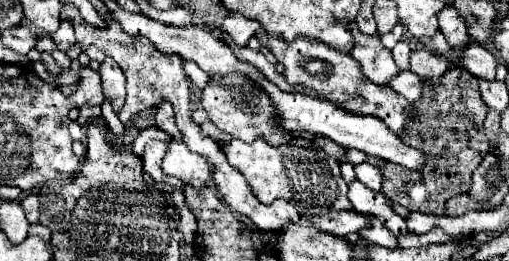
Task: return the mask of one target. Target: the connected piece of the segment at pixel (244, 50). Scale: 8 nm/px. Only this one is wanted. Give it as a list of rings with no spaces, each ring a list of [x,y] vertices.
[[[213,29],[213,33],[215,33],[215,37],[219,37],[221,41],[225,41],[225,43],[231,47],[231,51],[235,53],[235,57],[237,57],[239,61],[247,61],[247,63],[251,63],[251,65],[253,65],[255,69],[259,69],[265,77],[269,77],[269,81],[271,81],[271,83],[279,85],[279,89],[283,89],[283,91],[293,91],[293,93],[303,93],[303,95],[309,95],[309,97],[317,97],[317,99],[319,99],[319,95],[317,95],[313,89],[295,87],[295,85],[287,83],[287,79],[285,79],[281,73],[277,73],[277,71],[275,71],[275,65],[271,65],[271,63],[269,63],[269,61],[267,61],[259,51],[251,49],[249,45],[239,47],[237,43],[233,43],[231,35],[229,35],[229,33],[225,33],[225,31],[221,31],[221,29]]]

